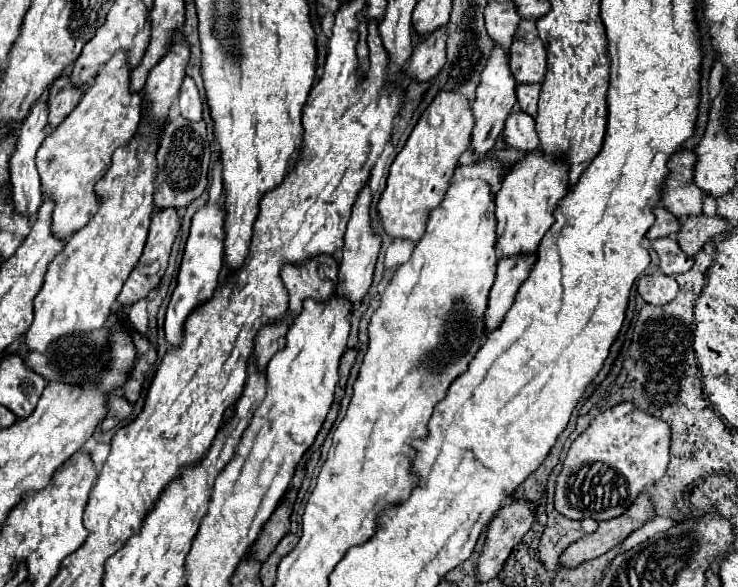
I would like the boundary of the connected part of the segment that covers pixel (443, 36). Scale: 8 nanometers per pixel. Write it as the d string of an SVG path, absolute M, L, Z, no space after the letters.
M439 27L429 37L425 37L413 51L411 65L407 69L409 77L415 77L417 81L433 79L447 59L445 41L447 41L447 31L443 27Z

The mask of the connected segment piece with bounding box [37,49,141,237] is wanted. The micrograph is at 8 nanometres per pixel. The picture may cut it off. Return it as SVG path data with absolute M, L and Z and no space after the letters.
M119 49L97 73L79 105L65 117L61 125L45 137L37 151L37 171L41 175L43 195L55 199L53 233L69 237L85 227L101 205L95 193L97 181L107 173L113 151L127 147L137 133L141 119L141 93L131 91L131 67L127 51Z

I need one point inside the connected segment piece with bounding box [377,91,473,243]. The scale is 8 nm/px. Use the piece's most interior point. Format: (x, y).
(418, 178)

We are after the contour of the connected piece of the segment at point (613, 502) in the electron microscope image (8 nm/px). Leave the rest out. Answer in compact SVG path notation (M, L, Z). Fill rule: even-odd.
M625 401L603 411L569 447L563 471L557 477L555 509L575 521L585 517L605 521L623 515L647 485L665 475L669 443L671 427L635 409L633 403Z

